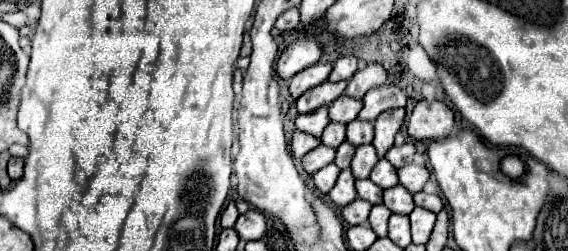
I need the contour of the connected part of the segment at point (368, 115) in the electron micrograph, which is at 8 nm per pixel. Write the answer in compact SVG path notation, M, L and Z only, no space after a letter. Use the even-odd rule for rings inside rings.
M385 84L381 88L375 88L373 92L367 92L363 98L363 108L359 112L359 120L373 122L381 112L403 108L407 102L407 96L401 88L395 84Z

